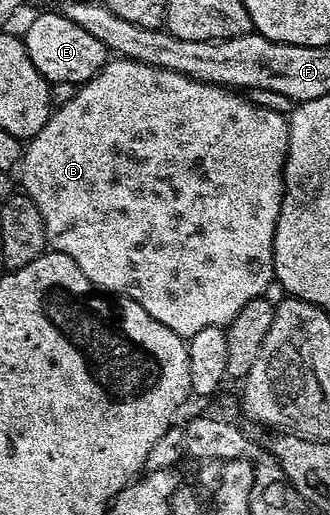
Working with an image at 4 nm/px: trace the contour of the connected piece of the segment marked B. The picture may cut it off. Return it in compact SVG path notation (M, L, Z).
M125 57L109 60L99 73L79 86L70 103L58 105L48 116L47 123L23 146L18 162L18 181L23 192L38 207L42 223L46 223L49 246L55 252L70 255L78 263L82 275L90 279L97 289L118 297L129 297L138 303L158 323L170 327L180 337L192 337L202 327L215 325L226 327L250 303L250 299L262 297L266 287L274 279L272 248L276 220L284 198L284 160L288 154L288 117L278 111L266 111L248 101L247 96L223 85L210 85L195 81L178 71L162 67L150 67L146 63L131 61Z

